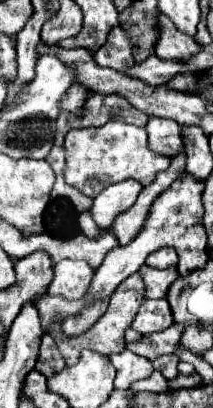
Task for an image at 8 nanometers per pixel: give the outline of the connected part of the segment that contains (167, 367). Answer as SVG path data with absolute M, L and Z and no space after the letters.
M163 355L163 357L157 357L157 359L153 359L151 363L153 363L153 367L155 367L157 371L163 373L163 377L165 377L167 381L173 381L173 379L179 375L179 371L177 371L179 359L177 359L175 355Z

